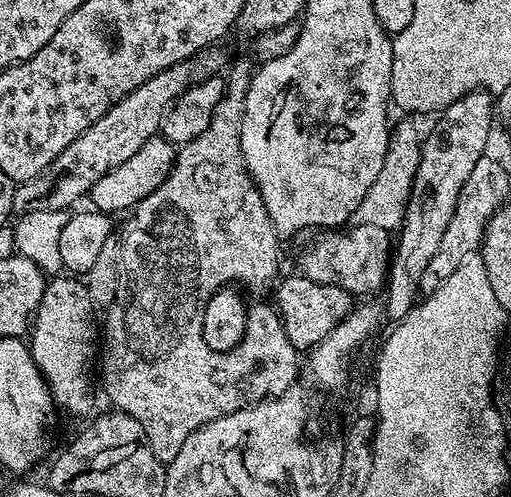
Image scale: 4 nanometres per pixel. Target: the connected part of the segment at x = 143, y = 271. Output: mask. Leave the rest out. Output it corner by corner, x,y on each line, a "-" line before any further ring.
247,63
230,64
225,75
225,90
223,100
220,101
218,109
209,123
209,129
201,133
193,141
182,144
175,156
175,164
171,167
169,177
149,193
133,210
126,216
127,224
123,227
123,236
119,239
119,251
117,247
117,286
114,288
113,296
110,298
111,308
107,311
107,320
101,323
101,367
103,363
103,391
111,398
110,406
132,415
139,422
143,430
143,438
153,449
153,453
165,465
177,457
181,445
185,445
185,439
197,429
201,429
206,423
217,421
229,413
237,413
237,409
251,407
262,399
269,399
277,395
283,395
296,386
295,378
301,371
301,353
289,341
289,333
285,333
285,325
281,321
278,310
270,302
250,304
247,307
247,328
243,334
244,340
233,349
228,351
214,351
205,343
203,336
203,318
205,307
212,297
223,287
238,285
240,288
248,287
251,291
270,292
276,286
279,275
279,242
281,236
275,230
273,221
269,217
269,209
265,209
265,201
261,201
261,193
248,173
245,165
245,157
241,153
241,121
243,120
243,102
247,96
247,90
251,84
253,67

